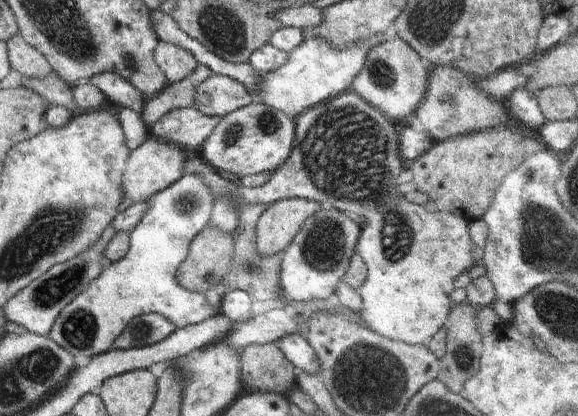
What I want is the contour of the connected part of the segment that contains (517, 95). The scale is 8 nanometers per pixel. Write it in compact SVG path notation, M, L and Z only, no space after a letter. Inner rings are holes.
M527 88L513 90L505 103L509 111L517 116L517 119L520 119L532 129L537 129L537 127L539 129L547 121L536 100L536 93L530 92Z

